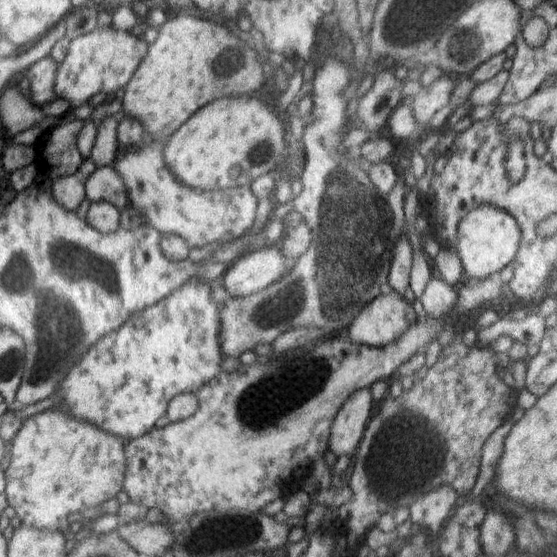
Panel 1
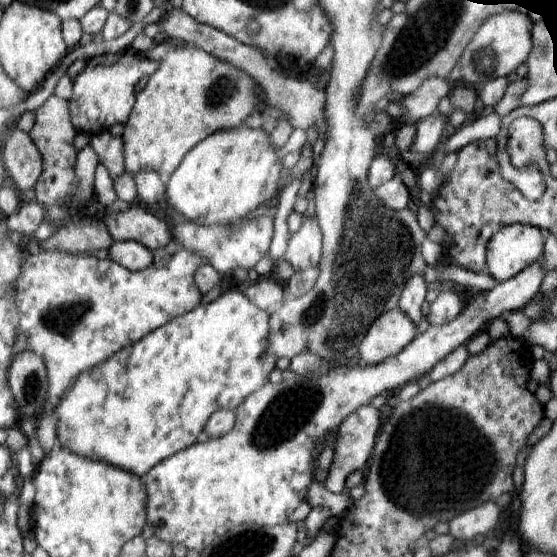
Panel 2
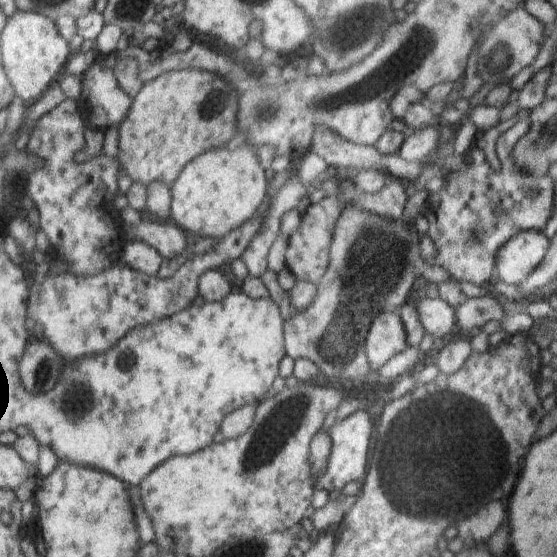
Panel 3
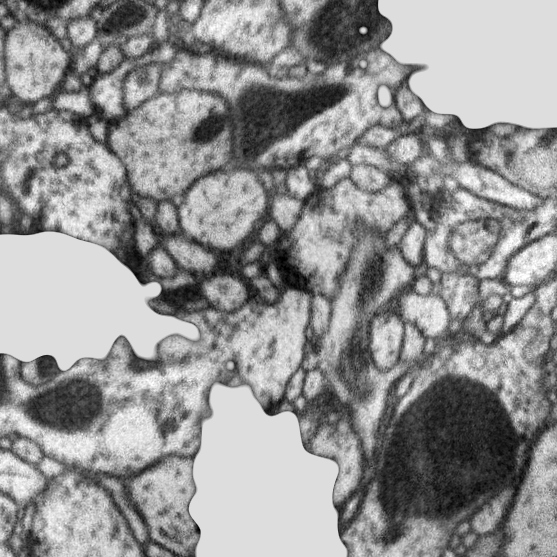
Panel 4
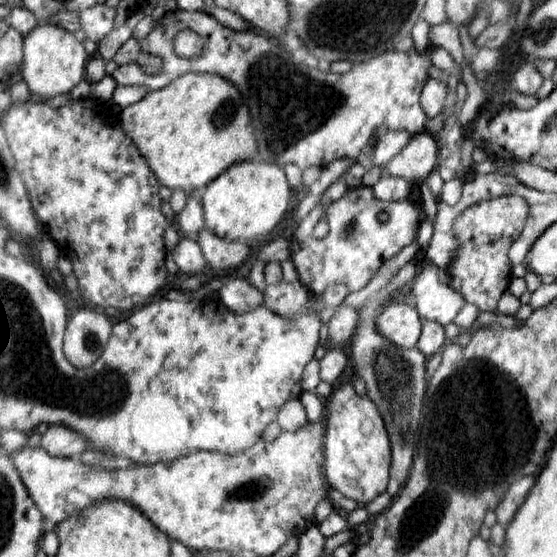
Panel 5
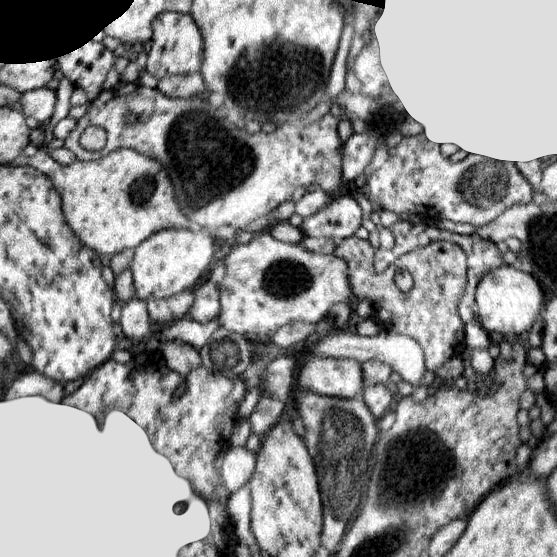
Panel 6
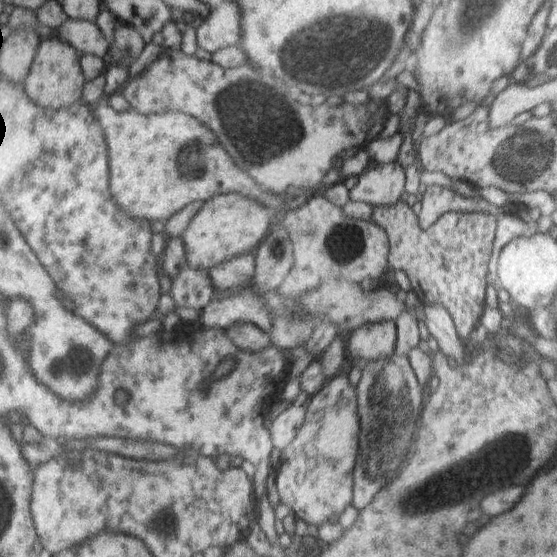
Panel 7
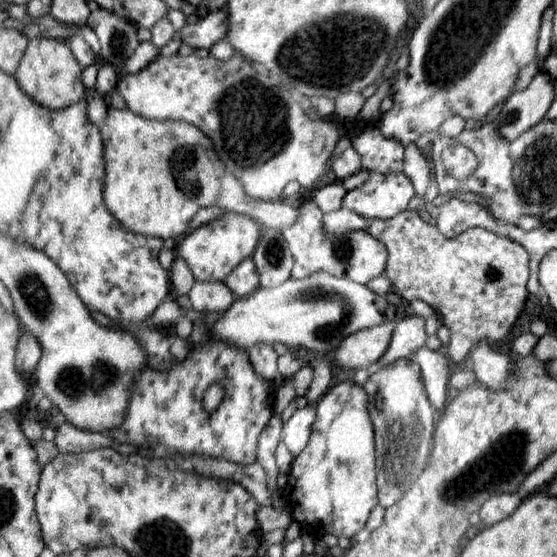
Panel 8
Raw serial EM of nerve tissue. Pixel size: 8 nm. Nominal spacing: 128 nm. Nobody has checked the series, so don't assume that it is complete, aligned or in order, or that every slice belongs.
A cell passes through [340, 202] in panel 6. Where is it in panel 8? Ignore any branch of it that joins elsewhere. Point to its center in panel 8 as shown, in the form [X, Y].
[386, 194]

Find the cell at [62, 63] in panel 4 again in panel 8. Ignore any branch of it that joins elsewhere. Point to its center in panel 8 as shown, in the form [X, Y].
[50, 72]

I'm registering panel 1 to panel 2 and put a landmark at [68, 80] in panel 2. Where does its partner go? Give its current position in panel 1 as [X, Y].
[71, 41]

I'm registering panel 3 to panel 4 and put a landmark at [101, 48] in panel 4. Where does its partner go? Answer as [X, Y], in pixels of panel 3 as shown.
[101, 42]

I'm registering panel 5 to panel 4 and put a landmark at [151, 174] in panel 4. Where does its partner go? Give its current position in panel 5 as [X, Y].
[171, 154]

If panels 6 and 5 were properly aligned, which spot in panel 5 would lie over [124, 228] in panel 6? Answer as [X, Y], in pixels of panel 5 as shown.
[200, 170]

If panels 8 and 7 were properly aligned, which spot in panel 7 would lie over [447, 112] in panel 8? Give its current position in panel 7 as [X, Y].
[435, 116]

